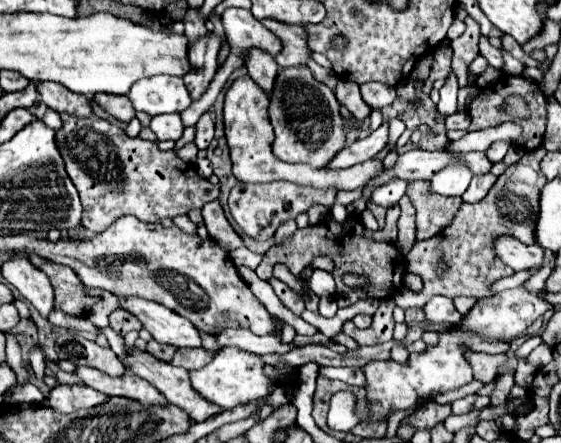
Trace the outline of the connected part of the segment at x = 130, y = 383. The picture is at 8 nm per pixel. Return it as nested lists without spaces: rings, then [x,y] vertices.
[[[77,366],[73,372],[83,384],[95,388],[101,394],[107,396],[125,396],[125,398],[135,398],[143,402],[143,406],[153,406],[153,404],[167,404],[167,400],[155,390],[151,384],[147,384],[143,378],[137,378],[135,374],[123,374],[119,378],[111,378],[95,368],[89,366]]]

